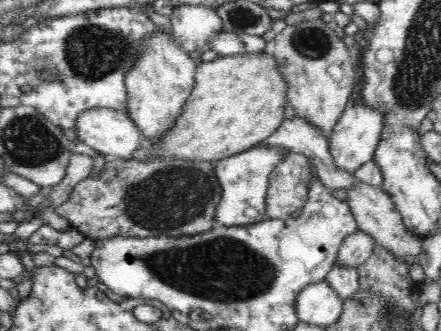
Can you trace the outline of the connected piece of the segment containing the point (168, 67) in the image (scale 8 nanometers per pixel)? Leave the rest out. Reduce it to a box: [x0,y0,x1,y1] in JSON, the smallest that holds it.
[125,28,197,142]

